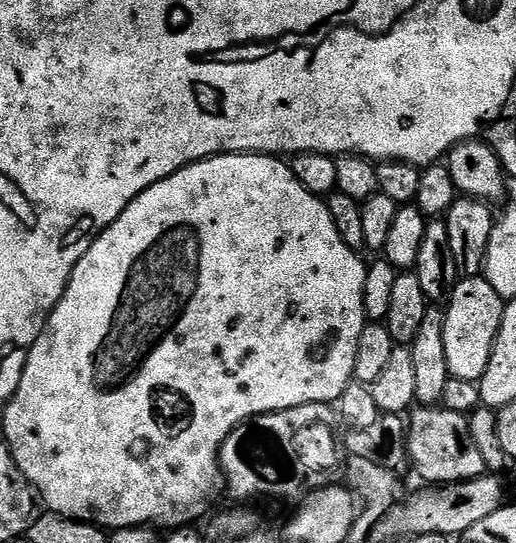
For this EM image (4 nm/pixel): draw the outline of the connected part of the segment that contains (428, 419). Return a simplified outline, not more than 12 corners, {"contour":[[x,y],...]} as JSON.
{"contour":[[440,405],[408,416],[407,459],[429,485],[487,471],[466,416]]}

